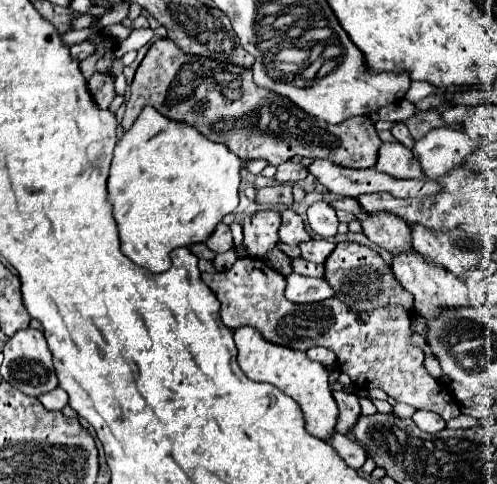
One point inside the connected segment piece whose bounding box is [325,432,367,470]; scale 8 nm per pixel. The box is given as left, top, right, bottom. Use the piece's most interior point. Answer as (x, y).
(351, 452)

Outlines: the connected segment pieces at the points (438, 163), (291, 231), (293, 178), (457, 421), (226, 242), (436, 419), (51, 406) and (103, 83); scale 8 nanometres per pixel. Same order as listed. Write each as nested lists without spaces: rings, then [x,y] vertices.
[[[433,128],[413,146],[413,156],[419,160],[423,172],[429,178],[437,178],[451,168],[463,164],[465,156],[471,154],[479,144],[469,140],[467,134],[455,128]]]
[[[285,208],[281,212],[281,218],[283,218],[281,226],[279,226],[279,238],[281,238],[281,242],[297,246],[297,244],[301,244],[301,242],[305,242],[305,240],[311,238],[305,232],[305,224],[303,224],[303,220],[301,220],[301,216],[297,212],[293,212],[291,208]]]
[[[289,160],[277,168],[275,178],[277,178],[277,182],[299,182],[299,180],[307,178],[307,174],[309,174],[309,170],[303,164]]]
[[[461,414],[461,416],[453,418],[453,420],[449,420],[449,422],[447,422],[447,428],[475,428],[475,426],[479,426],[479,424],[481,424],[481,422],[479,422],[477,418],[467,416],[467,414]]]
[[[217,224],[217,230],[207,238],[207,248],[213,252],[227,252],[229,248],[233,248],[233,238],[229,232],[227,224]]]
[[[417,410],[411,418],[417,428],[421,428],[423,432],[441,432],[445,428],[445,420],[439,414],[433,412],[425,412],[425,410]]]
[[[55,388],[53,392],[47,392],[47,394],[41,394],[39,396],[41,404],[47,408],[47,410],[63,410],[67,406],[67,400],[69,396],[65,394],[65,390],[61,388]]]
[[[93,74],[93,78],[89,80],[89,90],[101,108],[109,108],[109,104],[115,98],[115,76],[113,74]]]

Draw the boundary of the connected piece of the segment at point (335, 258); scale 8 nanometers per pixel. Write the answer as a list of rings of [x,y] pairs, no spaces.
[[[339,242],[325,262],[323,278],[329,282],[329,286],[333,286],[335,298],[341,298],[341,302],[351,306],[351,310],[369,312],[375,308],[385,308],[385,306],[397,304],[397,306],[403,306],[405,310],[413,312],[413,294],[409,294],[397,282],[389,264],[383,262],[383,258],[369,246],[363,246],[357,242]]]

